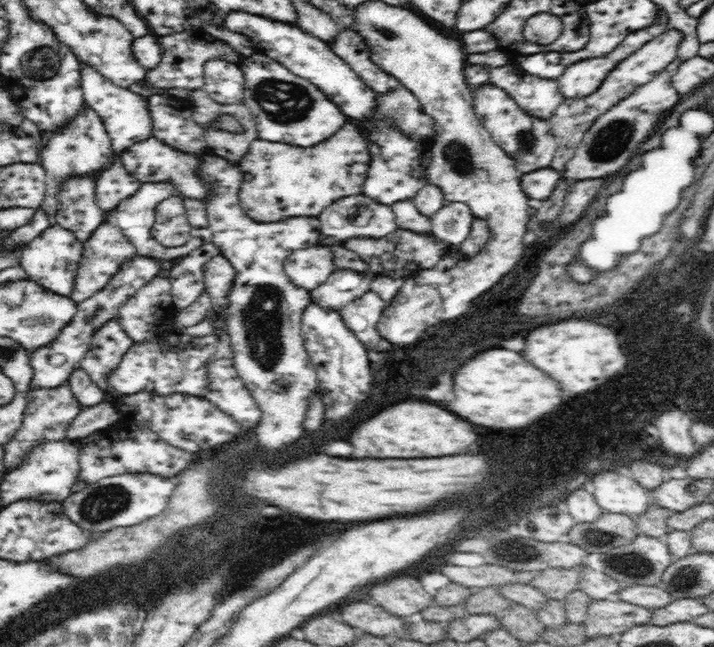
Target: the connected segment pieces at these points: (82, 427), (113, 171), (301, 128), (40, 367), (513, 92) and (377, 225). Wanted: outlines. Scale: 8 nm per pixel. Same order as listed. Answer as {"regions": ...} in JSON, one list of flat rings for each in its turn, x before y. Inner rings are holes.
{"regions":[[[102,402,98,406,92,406,92,408,84,408,78,418,76,418,69,427,66,433,66,437,71,440,80,440,80,438,86,438,91,435,92,432,98,430,106,430,112,422,116,422,120,418,120,412,108,404,108,402]],[[116,155,113,163,104,169,95,181,95,197,102,210,111,212,126,198,134,196,142,182,122,165]],[[259,51,243,57,238,65,246,79,242,103,250,108,254,116,260,140,310,148,310,146,316,146,318,142,324,142,344,126,347,116,338,110,338,106,334,106,334,102,317,86,306,78,300,78,290,72,280,62,272,60,263,52],[282,98,290,98,290,102],[294,108,300,108,300,110,294,110],[274,110,280,110,280,112,274,112]],[[134,256,132,260,124,262,120,270,110,278,110,282,96,292,90,298,77,303,77,312,68,325,60,330,56,340,52,340,48,346,42,346,30,354,30,365,34,370,32,388,54,389,69,383,70,376,81,366,82,360,87,356,87,351,92,348,92,336,94,332,104,326,106,322,118,318,120,307,128,302,128,299,140,290,152,278,158,276,157,260,147,256]],[[518,64,492,68,490,82,506,90,526,114,542,120,550,119,564,97,558,90,556,80,534,78,524,72]],[[348,196,336,200,332,206,328,206,320,216,320,242,322,245,336,245,338,240,350,240,350,238,382,238,392,232,396,232,394,212,390,206,378,204,366,196]]]}

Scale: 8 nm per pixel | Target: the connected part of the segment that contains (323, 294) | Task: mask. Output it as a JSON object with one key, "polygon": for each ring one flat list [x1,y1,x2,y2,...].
{"polygon":[[337,269,326,282,309,291,311,300,328,310,340,310,370,291,373,276,350,269]]}

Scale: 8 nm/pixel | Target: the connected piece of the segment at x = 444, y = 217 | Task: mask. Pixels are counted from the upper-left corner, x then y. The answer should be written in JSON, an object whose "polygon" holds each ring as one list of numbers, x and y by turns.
{"polygon":[[452,202,452,204,440,208,438,214,434,214,430,218,430,222,432,222,432,230,434,230,436,238,456,246,468,238,474,219,475,216,467,204]]}

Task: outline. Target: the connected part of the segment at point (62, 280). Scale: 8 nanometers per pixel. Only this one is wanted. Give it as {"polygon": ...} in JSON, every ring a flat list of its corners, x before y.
{"polygon":[[53,223,38,238,34,238,22,248,20,265,30,280,56,294,70,297,74,290,76,270,80,266,78,262,82,260,82,244,74,233]]}

